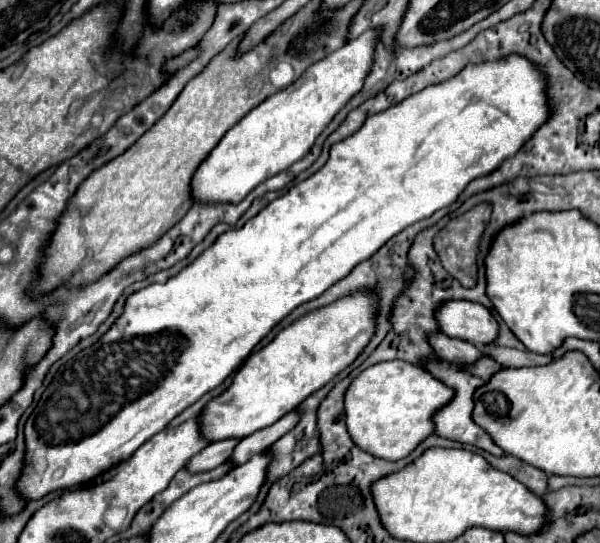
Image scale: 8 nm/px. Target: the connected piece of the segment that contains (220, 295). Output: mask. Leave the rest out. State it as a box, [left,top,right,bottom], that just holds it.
[16,55,548,501]

